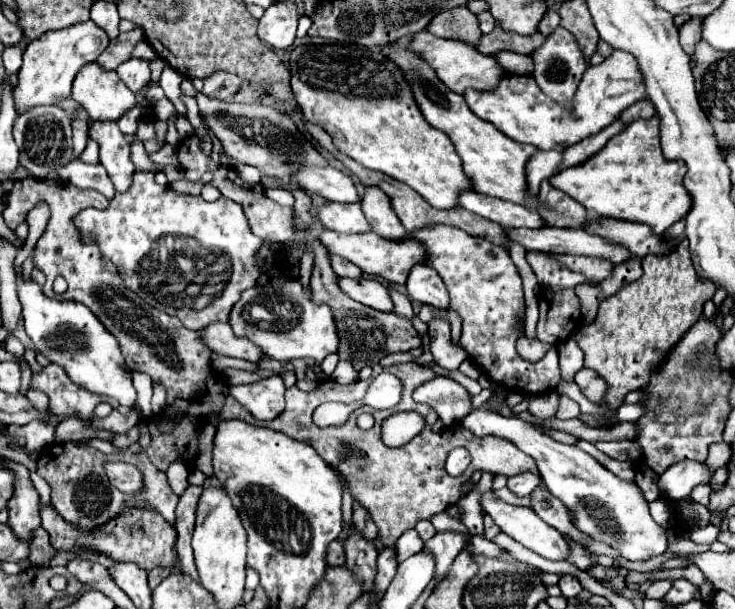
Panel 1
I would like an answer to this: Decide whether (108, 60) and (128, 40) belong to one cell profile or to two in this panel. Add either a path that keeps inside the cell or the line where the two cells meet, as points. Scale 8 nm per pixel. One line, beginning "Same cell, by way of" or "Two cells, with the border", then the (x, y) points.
Same cell, by way of (119, 54)

